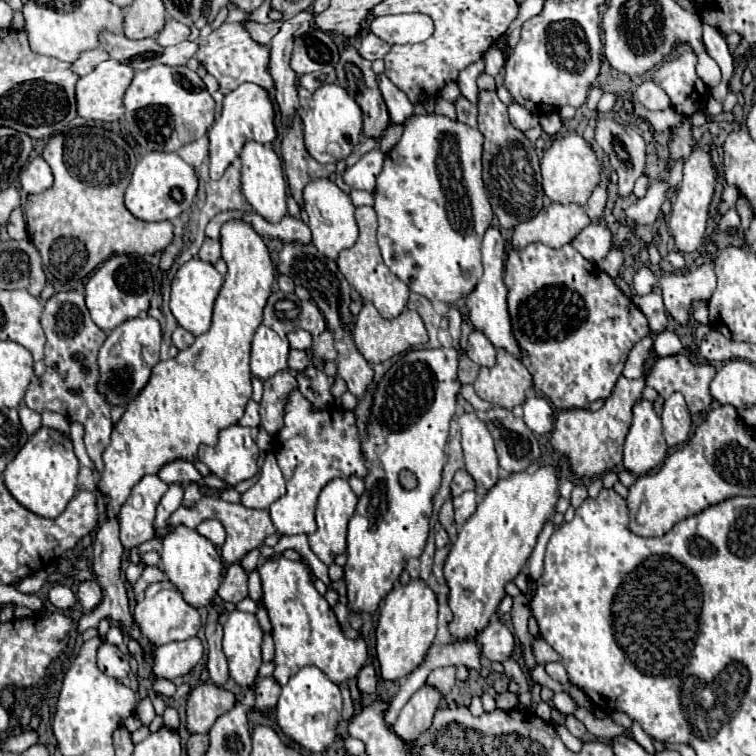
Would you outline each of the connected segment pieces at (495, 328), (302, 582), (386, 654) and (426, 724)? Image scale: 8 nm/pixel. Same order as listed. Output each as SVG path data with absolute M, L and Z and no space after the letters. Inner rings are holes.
M490 226L484 234L482 240L482 264L484 264L484 274L478 280L476 288L468 294L466 304L470 306L470 322L474 324L476 330L482 330L486 334L486 338L496 346L496 348L504 348L514 356L522 356L524 352L520 350L520 346L516 344L514 336L512 336L512 324L510 324L510 314L508 314L508 306L506 306L506 286L502 282L502 272L504 272L504 238L500 234L500 230L496 226Z
M276 556L266 560L258 572L262 580L262 604L268 610L276 644L274 678L284 686L296 670L308 664L318 666L336 684L346 682L346 678L354 678L368 658L368 646L362 636L350 640L342 634L334 610L314 588L306 564Z
M410 578L408 584L392 588L380 608L376 626L376 652L384 680L404 680L424 662L424 656L436 636L436 614L436 594L422 578Z
M424 684L418 692L414 692L394 722L396 734L406 742L414 742L424 730L430 728L440 698L442 696L438 688L428 684Z

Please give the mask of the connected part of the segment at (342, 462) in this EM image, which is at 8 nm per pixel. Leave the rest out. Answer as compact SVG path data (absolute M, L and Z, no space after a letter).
M294 390L290 402L286 404L284 428L278 434L274 454L284 474L288 492L284 498L276 500L268 508L268 512L272 516L278 534L284 536L312 534L316 530L316 520L314 520L316 500L320 490L332 478L348 480L348 476L352 474L364 478L368 472L360 454L360 438L354 414L344 412L338 406L332 406L328 410L314 410L310 402L300 394L300 390Z

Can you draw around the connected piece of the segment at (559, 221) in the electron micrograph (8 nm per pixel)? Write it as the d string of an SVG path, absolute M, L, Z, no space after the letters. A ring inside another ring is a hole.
M552 202L548 208L542 208L542 212L534 216L534 220L522 222L514 228L512 248L524 248L532 242L560 248L588 224L592 224L592 220L586 216L582 206Z

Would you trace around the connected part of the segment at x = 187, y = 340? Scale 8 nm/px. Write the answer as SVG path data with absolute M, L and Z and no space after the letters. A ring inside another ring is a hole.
M180 326L174 330L174 334L172 334L172 344L174 344L178 350L188 348L192 342L194 342L194 334L190 334L188 330L184 330L184 328L180 328Z

